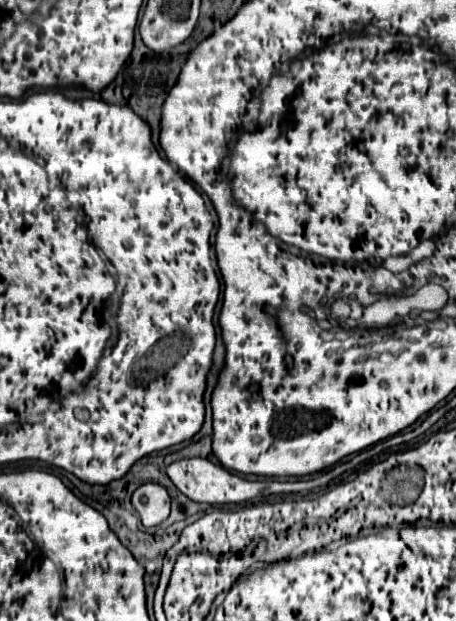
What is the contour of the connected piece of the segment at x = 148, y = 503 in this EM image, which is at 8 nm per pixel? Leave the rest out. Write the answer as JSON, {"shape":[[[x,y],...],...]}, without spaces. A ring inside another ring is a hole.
{"shape":[[[146,482],[132,494],[132,504],[146,528],[164,522],[170,514],[170,496],[164,486]]]}

